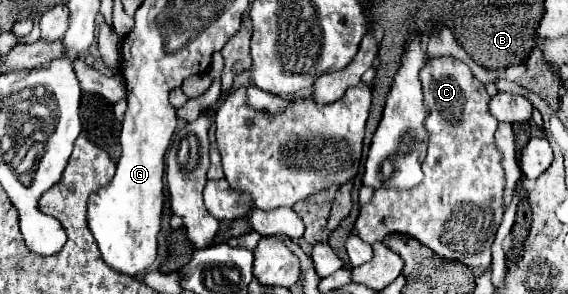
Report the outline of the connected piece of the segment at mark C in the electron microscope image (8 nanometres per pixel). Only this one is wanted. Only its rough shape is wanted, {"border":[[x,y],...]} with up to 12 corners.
{"border":[[430,61],[424,181],[354,227],[488,267],[504,213],[498,121],[468,65]]}

